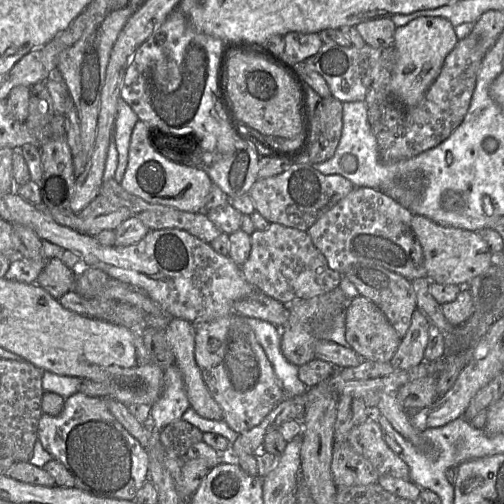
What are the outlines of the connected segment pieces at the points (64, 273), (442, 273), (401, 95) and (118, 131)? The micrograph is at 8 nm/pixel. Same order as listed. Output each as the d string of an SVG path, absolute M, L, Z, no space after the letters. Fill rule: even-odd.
M59 257L47 260L36 283L54 299L59 299L74 287L75 273Z
M419 215L413 216L411 229L422 247L426 278L431 282L466 287L471 280L483 274L496 260L488 244L477 232L439 225Z
M432 16L417 17L405 26L397 27L394 38L396 63L391 77L391 95L401 106L415 107L439 76L445 58L459 39L448 19Z
M122 98L118 100L117 116L113 127L113 139L118 152L118 166L114 179L121 183L128 165L131 134L137 121L137 114Z

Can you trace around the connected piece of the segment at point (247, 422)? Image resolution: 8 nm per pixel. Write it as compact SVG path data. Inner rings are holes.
M238 314L195 326L195 361L212 397L222 408L223 420L238 434L256 427L284 399L285 391L254 331Z

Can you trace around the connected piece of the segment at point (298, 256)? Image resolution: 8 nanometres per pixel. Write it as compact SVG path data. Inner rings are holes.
M270 223L266 230L256 229L250 237L251 252L241 265L244 277L261 292L284 304L316 297L346 284L344 276L329 267L306 231Z

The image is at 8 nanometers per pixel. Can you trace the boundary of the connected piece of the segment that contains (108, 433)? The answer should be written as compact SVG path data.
M82 392L66 398L63 411L58 416L41 416L38 422L38 441L71 473L75 481L74 487L94 496L132 501L149 479L148 451L111 414L106 398L88 396Z

